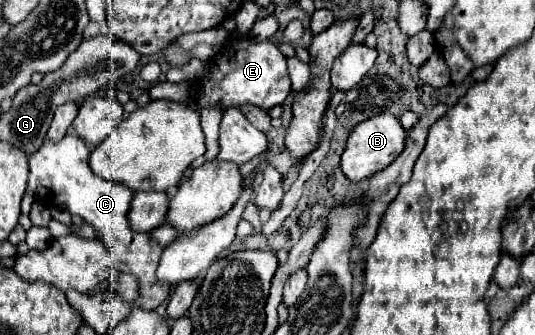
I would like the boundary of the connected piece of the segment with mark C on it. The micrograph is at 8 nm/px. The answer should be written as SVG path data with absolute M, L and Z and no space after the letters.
M67 133L59 143L45 141L39 151L29 157L29 191L37 201L47 201L67 209L71 215L79 215L85 223L99 229L103 243L113 255L113 265L117 271L131 273L137 277L141 287L141 303L145 309L157 309L167 297L169 287L157 283L155 269L159 265L159 255L163 247L149 239L149 233L135 233L127 225L127 211L133 191L121 183L101 179L89 169L89 149L73 133Z

